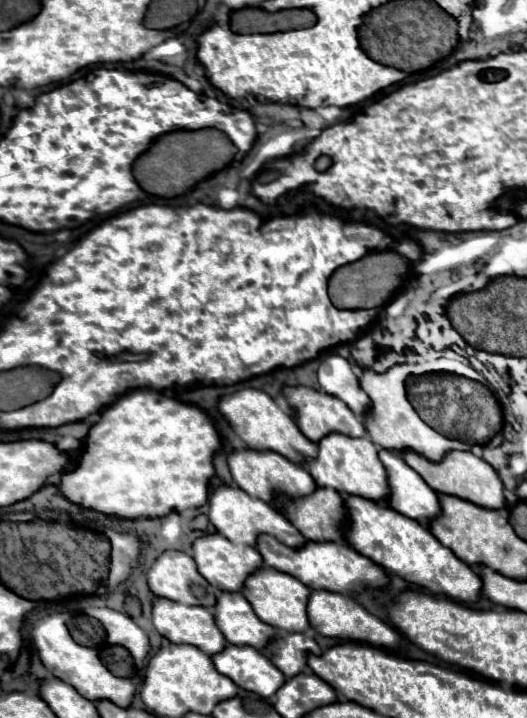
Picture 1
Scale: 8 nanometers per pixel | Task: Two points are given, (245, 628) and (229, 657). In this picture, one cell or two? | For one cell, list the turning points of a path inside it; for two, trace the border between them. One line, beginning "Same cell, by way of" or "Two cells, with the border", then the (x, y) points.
Two cells, with the border (226, 642), (231, 643), (231, 645), (251, 646), (255, 647), (255, 649), (260, 649), (264, 651)

